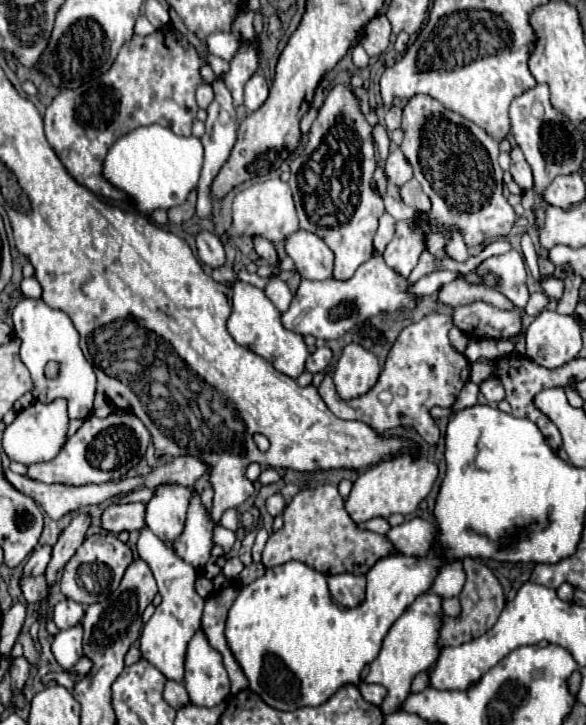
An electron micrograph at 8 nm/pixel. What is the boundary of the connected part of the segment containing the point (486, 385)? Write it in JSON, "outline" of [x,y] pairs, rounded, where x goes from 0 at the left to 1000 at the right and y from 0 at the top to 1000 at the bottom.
{"outline":[[[846,521],[823,527],[819,530],[819,541],[829,546],[833,554],[853,554],[853,552],[860,552],[860,532]]]}

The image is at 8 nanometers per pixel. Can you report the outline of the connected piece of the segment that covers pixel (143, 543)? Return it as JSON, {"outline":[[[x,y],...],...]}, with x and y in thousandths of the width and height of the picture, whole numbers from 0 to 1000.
{"outline":[[[246,728],[239,731],[235,742],[235,767],[253,775],[266,803],[270,803],[270,819],[276,822],[273,836],[266,836],[259,852],[246,861],[239,872],[239,899],[242,908],[253,910],[259,919],[266,919],[287,938],[311,941],[314,935],[314,908],[317,908],[317,891],[328,880],[328,874],[341,866],[345,841],[348,841],[348,825],[338,822],[331,806],[338,797],[338,789],[328,778],[314,775],[300,761],[273,748],[259,731]]]}

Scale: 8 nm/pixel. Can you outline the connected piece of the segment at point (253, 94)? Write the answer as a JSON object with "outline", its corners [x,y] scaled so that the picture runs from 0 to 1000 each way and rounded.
{"outline":[[[433,102],[420,119],[416,119],[416,143],[420,143],[420,152],[423,154],[433,154],[440,152],[457,135],[457,116],[447,105]]]}

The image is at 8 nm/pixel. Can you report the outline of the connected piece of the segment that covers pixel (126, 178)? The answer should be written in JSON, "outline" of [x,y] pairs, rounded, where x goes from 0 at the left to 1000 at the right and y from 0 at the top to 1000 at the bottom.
{"outline":[[[270,171],[242,174],[198,193],[177,223],[177,243],[229,276],[235,292],[253,295],[270,287],[287,290],[314,281],[321,268],[338,257],[345,215],[348,204],[338,190],[304,188]]]}

